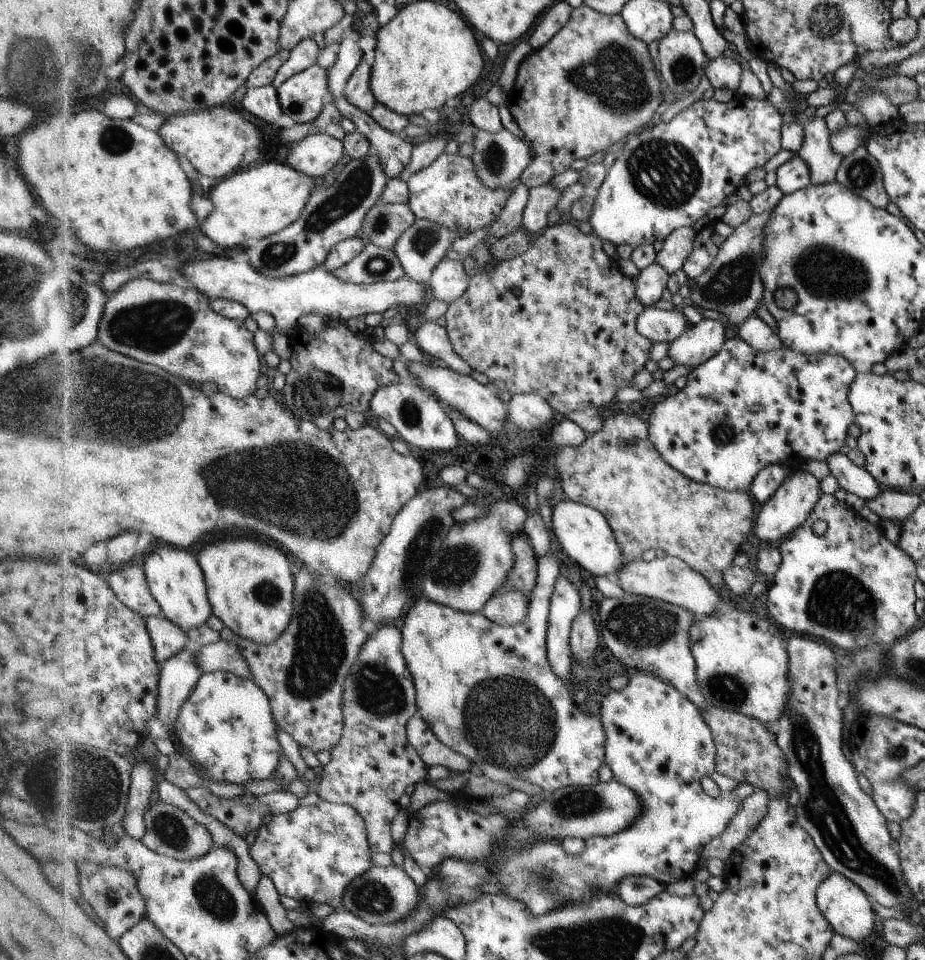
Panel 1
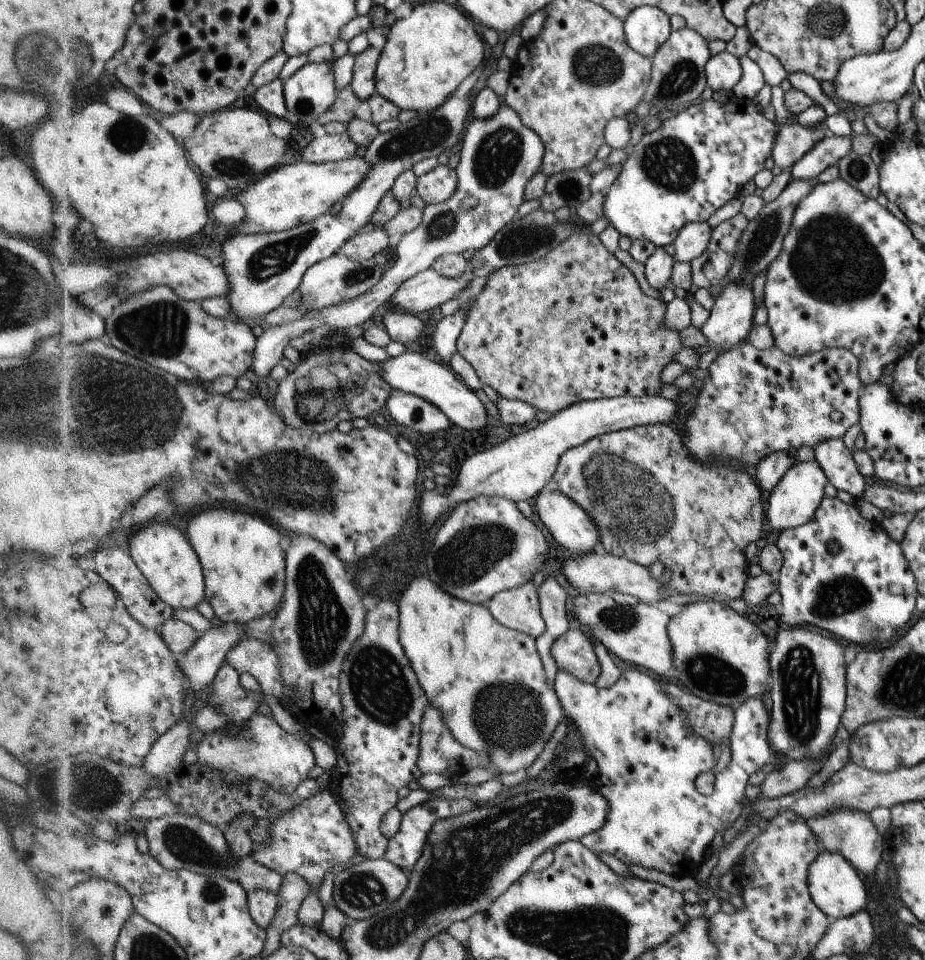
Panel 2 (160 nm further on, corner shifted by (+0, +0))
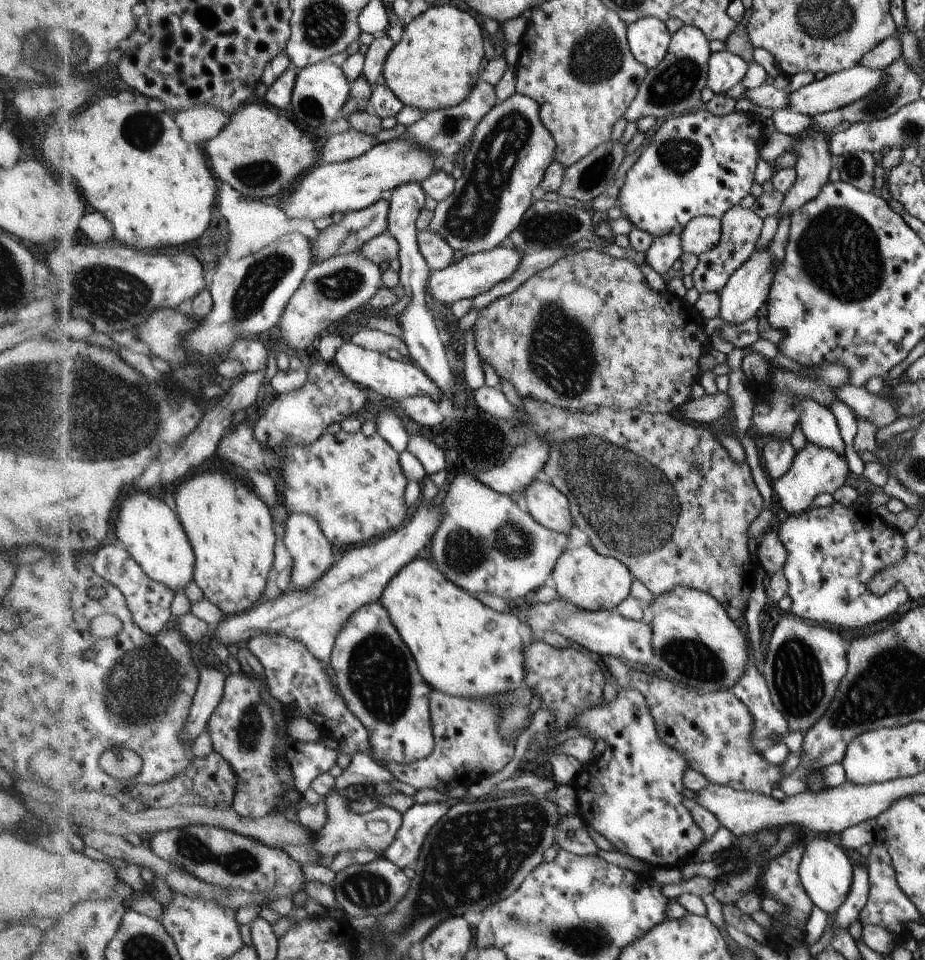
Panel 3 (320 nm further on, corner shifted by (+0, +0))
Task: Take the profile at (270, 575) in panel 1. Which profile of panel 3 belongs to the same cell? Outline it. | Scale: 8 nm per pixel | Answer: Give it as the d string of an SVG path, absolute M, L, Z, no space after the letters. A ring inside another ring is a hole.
M214 470L196 474L178 488L177 510L197 556L195 580L206 598L224 612L225 618L249 611L262 598L276 560L278 534L274 530L273 510L258 496L252 484L248 486L242 480L246 479L234 473Z

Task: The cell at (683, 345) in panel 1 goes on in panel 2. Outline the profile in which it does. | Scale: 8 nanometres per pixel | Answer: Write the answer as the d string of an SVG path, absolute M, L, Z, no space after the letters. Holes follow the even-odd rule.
M738 281L726 285L710 311L710 318L701 331L711 349L716 346L730 349L746 341L755 314L751 286Z

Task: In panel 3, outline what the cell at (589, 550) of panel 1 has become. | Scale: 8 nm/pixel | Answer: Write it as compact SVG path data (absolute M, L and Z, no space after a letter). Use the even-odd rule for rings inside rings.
M532 481L524 490L528 512L542 526L559 533L569 533L573 525L571 503L552 483Z

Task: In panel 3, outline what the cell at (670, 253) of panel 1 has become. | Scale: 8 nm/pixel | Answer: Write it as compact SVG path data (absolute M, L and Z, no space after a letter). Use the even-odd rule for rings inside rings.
M708 215L695 217L680 236L683 252L698 256L718 244L721 237L721 219Z

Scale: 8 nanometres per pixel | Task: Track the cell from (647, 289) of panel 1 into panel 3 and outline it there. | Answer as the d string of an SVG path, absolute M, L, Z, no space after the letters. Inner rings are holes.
M666 233L655 237L651 248L645 252L645 260L658 272L667 274L672 264L683 256L683 241L680 235Z

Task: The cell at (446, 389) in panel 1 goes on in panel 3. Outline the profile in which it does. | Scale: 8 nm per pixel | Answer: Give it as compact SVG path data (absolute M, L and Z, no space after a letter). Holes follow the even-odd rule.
M346 341L336 351L332 364L336 365L346 378L360 387L371 388L377 394L398 402L414 395L430 395L436 402L440 399L446 400L436 383L432 382L432 379L428 378L421 368L410 364L408 358L393 360L388 357L387 353L365 349L356 346L352 341Z

